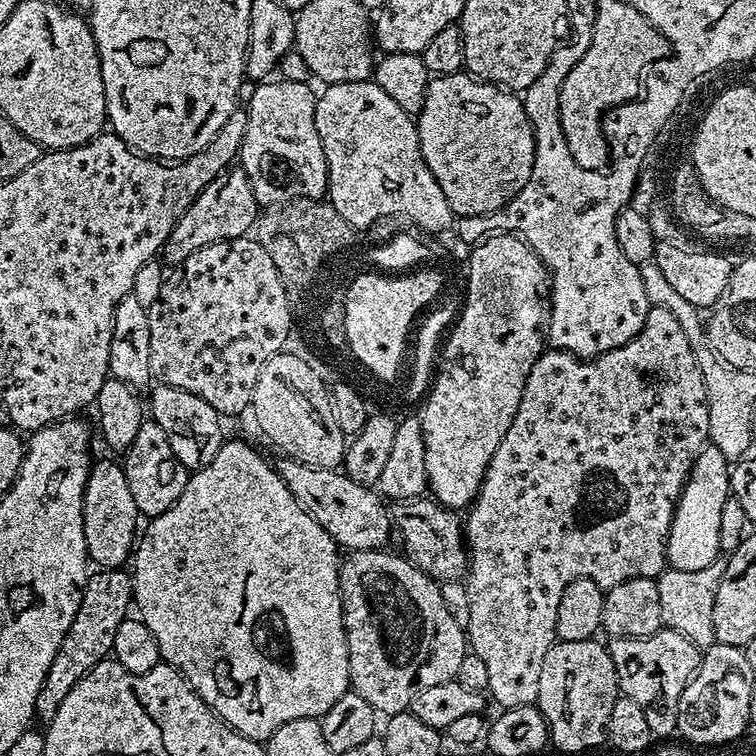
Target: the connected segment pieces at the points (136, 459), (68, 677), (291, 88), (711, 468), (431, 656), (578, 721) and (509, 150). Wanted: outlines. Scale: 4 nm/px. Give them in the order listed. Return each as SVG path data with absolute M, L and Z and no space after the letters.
M151 418L144 419L142 426L138 426L138 435L128 451L123 453L122 467L137 513L144 518L170 510L170 506L178 502L190 475L188 469L182 466L182 462L174 458L174 450L170 447L170 441L166 439L162 426L158 426L158 422Z
M123 567L96 570L89 575L78 614L74 614L74 622L70 622L70 630L66 630L66 638L62 638L58 654L54 654L54 662L50 662L50 670L46 670L42 690L38 690L35 714L37 721L52 720L54 714L58 714L58 706L62 706L66 694L70 694L70 690L78 686L82 677L113 651L115 635L133 604L132 578Z
M272 78L253 87L256 89L246 105L248 121L238 164L252 183L257 205L285 206L293 202L320 202L328 195L328 163L318 138L318 126L314 126L317 93L312 92L312 87L311 83L290 82L283 78Z
M706 446L694 462L688 480L684 483L680 501L676 503L676 513L668 531L666 564L669 569L703 570L721 555L719 531L722 523L722 508L730 497L731 491L730 462L722 454L722 450Z
M388 550L374 552L348 552L340 561L340 597L342 598L342 614L344 615L344 629L346 630L346 642L348 643L348 683L351 691L356 692L377 714L385 717L393 716L396 712L406 712L411 709L414 698L422 694L430 686L438 686L441 682L450 682L458 674L458 665L462 662L466 651L466 632L446 610L446 602L442 602L440 584L426 575L421 568L416 567L411 560L403 555L391 556Z
M599 639L583 640L582 642L559 641L552 645L552 649L546 654L546 662L542 662L542 678L538 678L538 698L536 704L540 712L546 718L548 723L548 735L550 737L551 747L561 748L564 752L588 752L591 748L596 748L601 743L605 743L608 734L608 723L610 722L610 710L614 710L614 702L618 695L618 685L616 682L616 671L614 662L610 658L607 647L603 643L599 644Z
M461 70L449 76L429 79L426 102L416 120L416 133L420 139L422 158L430 166L430 174L442 186L446 202L450 202L456 216L489 216L505 208L519 194L530 178L534 166L536 140L524 112L524 101L515 91L505 90L486 80L477 80Z

